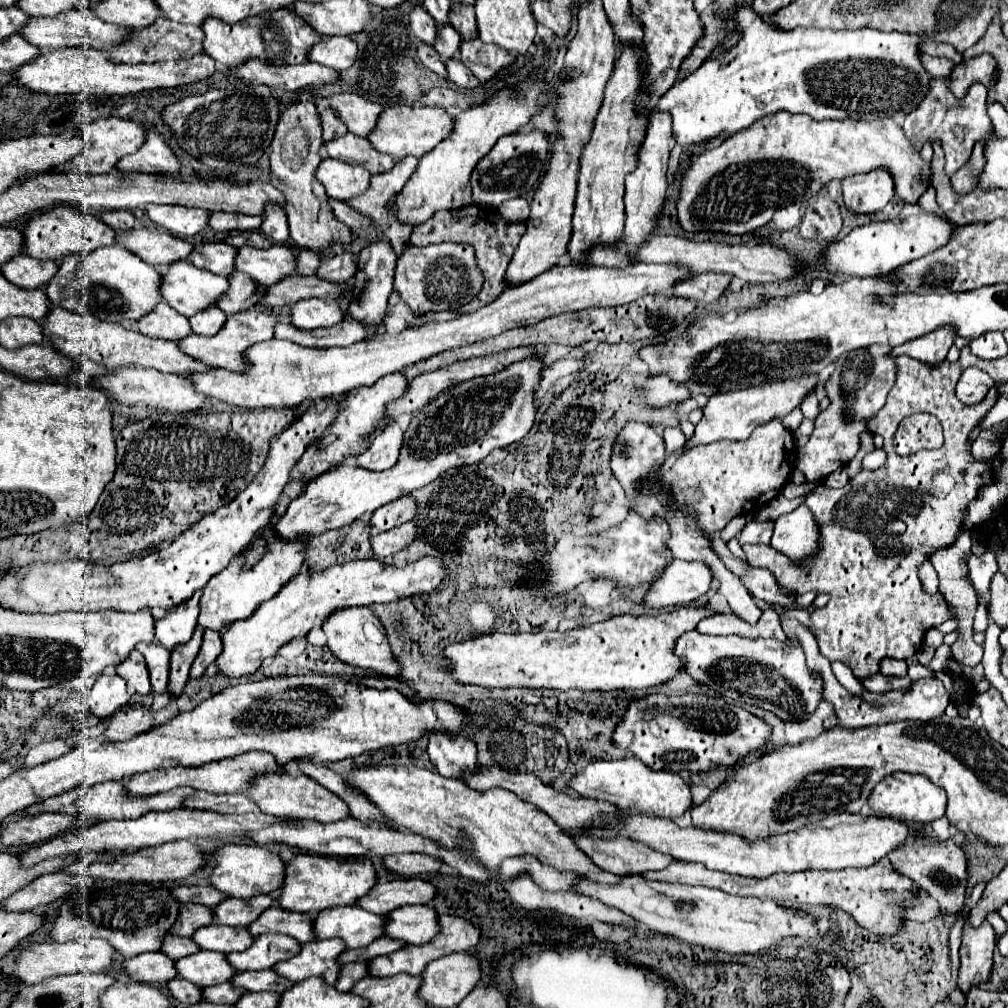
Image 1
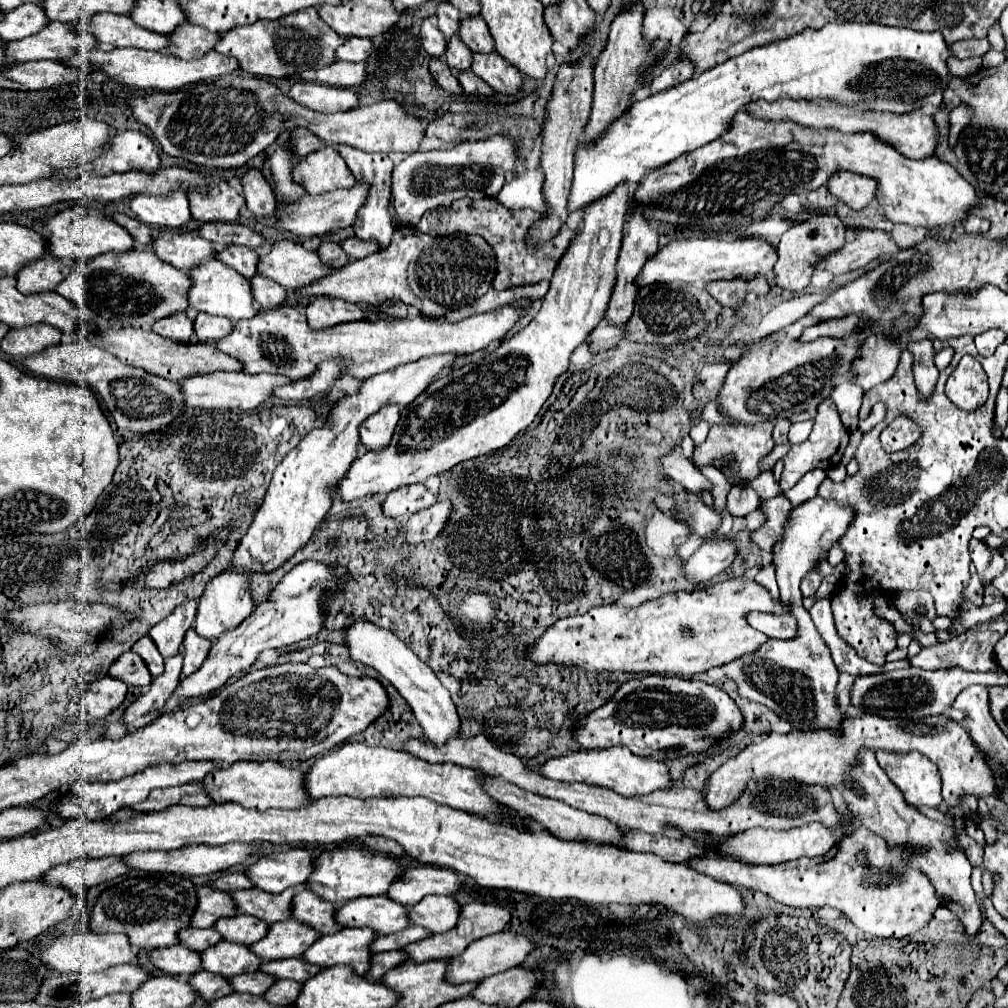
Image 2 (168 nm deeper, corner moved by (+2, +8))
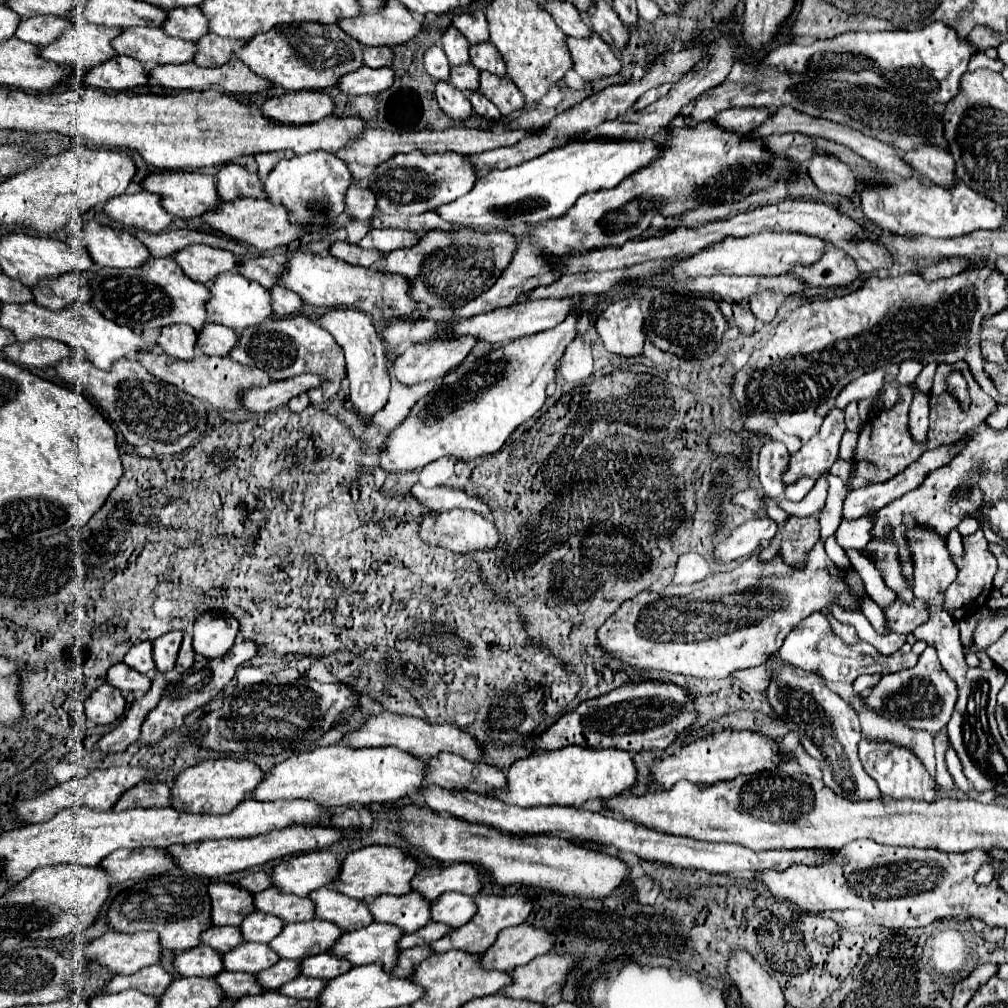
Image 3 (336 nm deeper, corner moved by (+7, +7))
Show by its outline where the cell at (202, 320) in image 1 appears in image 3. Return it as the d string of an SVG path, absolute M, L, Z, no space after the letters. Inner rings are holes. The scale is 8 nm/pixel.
M207 322L199 332L197 350L205 356L229 356L229 350L237 346L237 340L237 334L227 330L227 326Z

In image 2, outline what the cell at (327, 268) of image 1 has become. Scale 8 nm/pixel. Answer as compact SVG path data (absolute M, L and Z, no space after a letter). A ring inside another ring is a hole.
M352 237L352 239L346 239L340 243L344 253L350 257L350 259L364 259L372 253L376 253L380 247L376 245L376 241L362 241L358 237Z

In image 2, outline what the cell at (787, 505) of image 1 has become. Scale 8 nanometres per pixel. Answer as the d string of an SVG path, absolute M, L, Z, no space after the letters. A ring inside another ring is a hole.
M814 469L814 471L810 471L810 473L806 473L792 489L784 491L784 497L788 497L794 507L800 505L802 501L812 499L812 497L816 495L816 489L818 489L818 485L824 481L824 477L826 477L826 473L824 473L822 469Z

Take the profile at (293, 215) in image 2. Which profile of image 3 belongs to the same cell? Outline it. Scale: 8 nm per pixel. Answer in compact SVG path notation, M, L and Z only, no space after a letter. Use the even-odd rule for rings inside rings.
M237 198L231 202L219 202L219 210L211 210L201 216L205 224L209 224L211 230L217 230L237 242L245 242L249 246L255 246L257 250L271 250L277 246L285 246L293 240L297 240L305 230L301 226L287 222L287 210L283 206L273 206L267 200L253 200L253 198Z

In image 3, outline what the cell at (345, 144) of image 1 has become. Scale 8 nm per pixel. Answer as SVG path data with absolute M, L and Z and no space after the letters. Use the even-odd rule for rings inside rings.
M353 180L351 186L349 186L349 190L347 190L345 204L347 204L353 220L359 220L365 226L371 226L371 216L377 210L377 204L375 204L375 194L369 188L361 188Z

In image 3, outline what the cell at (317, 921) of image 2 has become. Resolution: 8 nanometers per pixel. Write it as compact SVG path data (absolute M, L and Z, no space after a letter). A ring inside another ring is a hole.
M333 886L313 890L309 894L309 898L317 906L319 920L333 922L347 932L369 926L373 922L371 912L367 910L365 902L359 902L355 898L347 898L345 894L339 894Z

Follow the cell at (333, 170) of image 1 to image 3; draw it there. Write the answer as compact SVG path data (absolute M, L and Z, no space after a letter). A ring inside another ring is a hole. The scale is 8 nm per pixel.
M311 152L295 156L291 160L281 160L263 182L263 192L271 204L287 208L289 222L307 228L307 232L317 232L333 226L335 218L343 214L343 194L351 182L347 164L331 152Z

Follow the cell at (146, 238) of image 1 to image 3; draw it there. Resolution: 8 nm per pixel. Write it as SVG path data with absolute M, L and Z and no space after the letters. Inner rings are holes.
M193 244L177 252L173 258L191 280L201 282L205 286L209 286L219 274L231 272L241 264L239 256L203 244Z

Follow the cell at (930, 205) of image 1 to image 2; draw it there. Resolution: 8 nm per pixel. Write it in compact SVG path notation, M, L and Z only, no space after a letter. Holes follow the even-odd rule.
M968 215L962 224L968 233L987 234L990 229L988 220L980 219L974 215Z

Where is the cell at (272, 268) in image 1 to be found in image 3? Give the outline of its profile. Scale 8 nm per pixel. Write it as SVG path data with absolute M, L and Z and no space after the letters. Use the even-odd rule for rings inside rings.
M293 252L287 260L287 274L281 284L297 292L305 304L321 308L351 308L371 314L377 322L391 318L407 318L417 312L417 302L411 298L411 282L401 274L387 274L375 268L347 264L335 256L317 256Z

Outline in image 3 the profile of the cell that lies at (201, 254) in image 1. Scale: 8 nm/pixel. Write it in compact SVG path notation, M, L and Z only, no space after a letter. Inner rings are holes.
M261 256L255 260L247 260L241 262L243 266L239 266L239 272L247 278L247 280L255 280L259 284L263 284L267 290L271 286L279 284L279 274L283 274L283 264L275 262L273 258Z

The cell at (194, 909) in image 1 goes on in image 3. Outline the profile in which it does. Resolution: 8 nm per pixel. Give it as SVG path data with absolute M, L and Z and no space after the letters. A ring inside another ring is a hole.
M213 882L209 884L209 896L213 904L213 926L239 926L247 914L255 912L253 892L243 890L237 884Z

